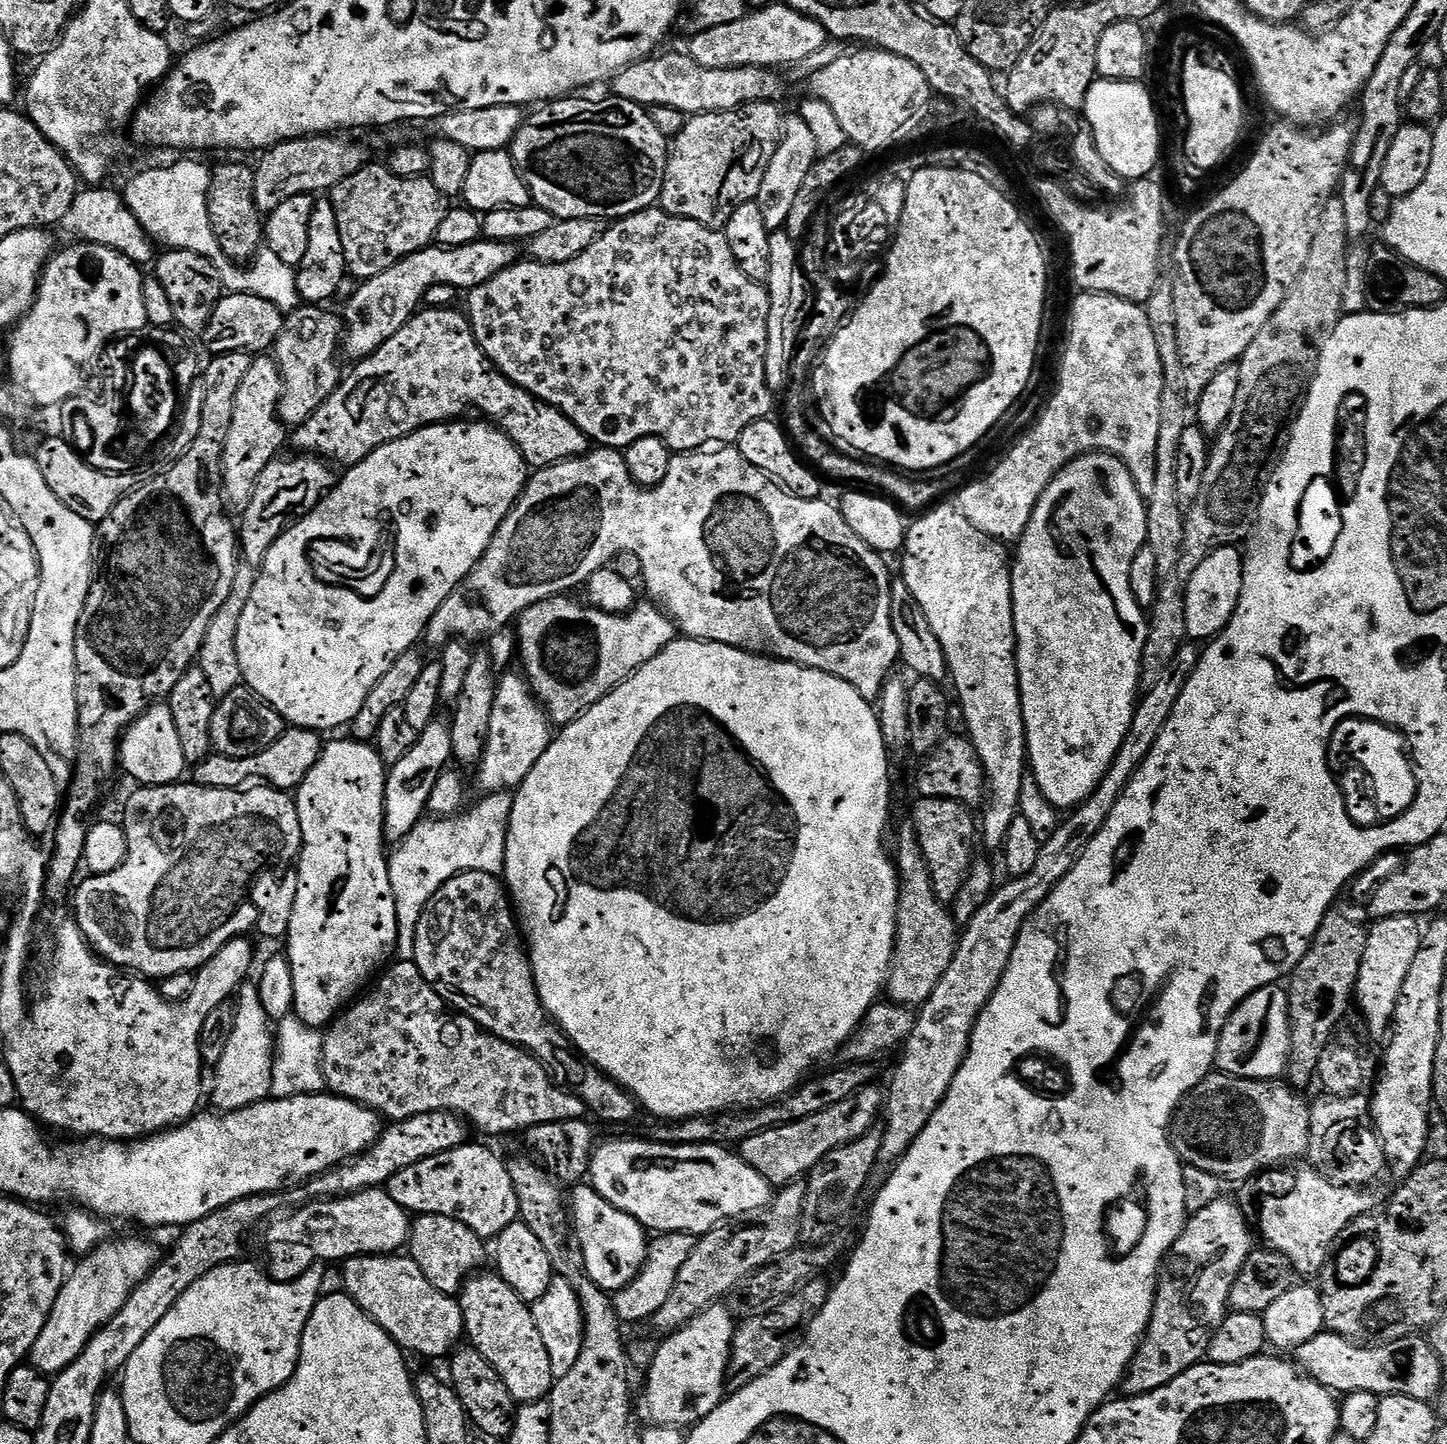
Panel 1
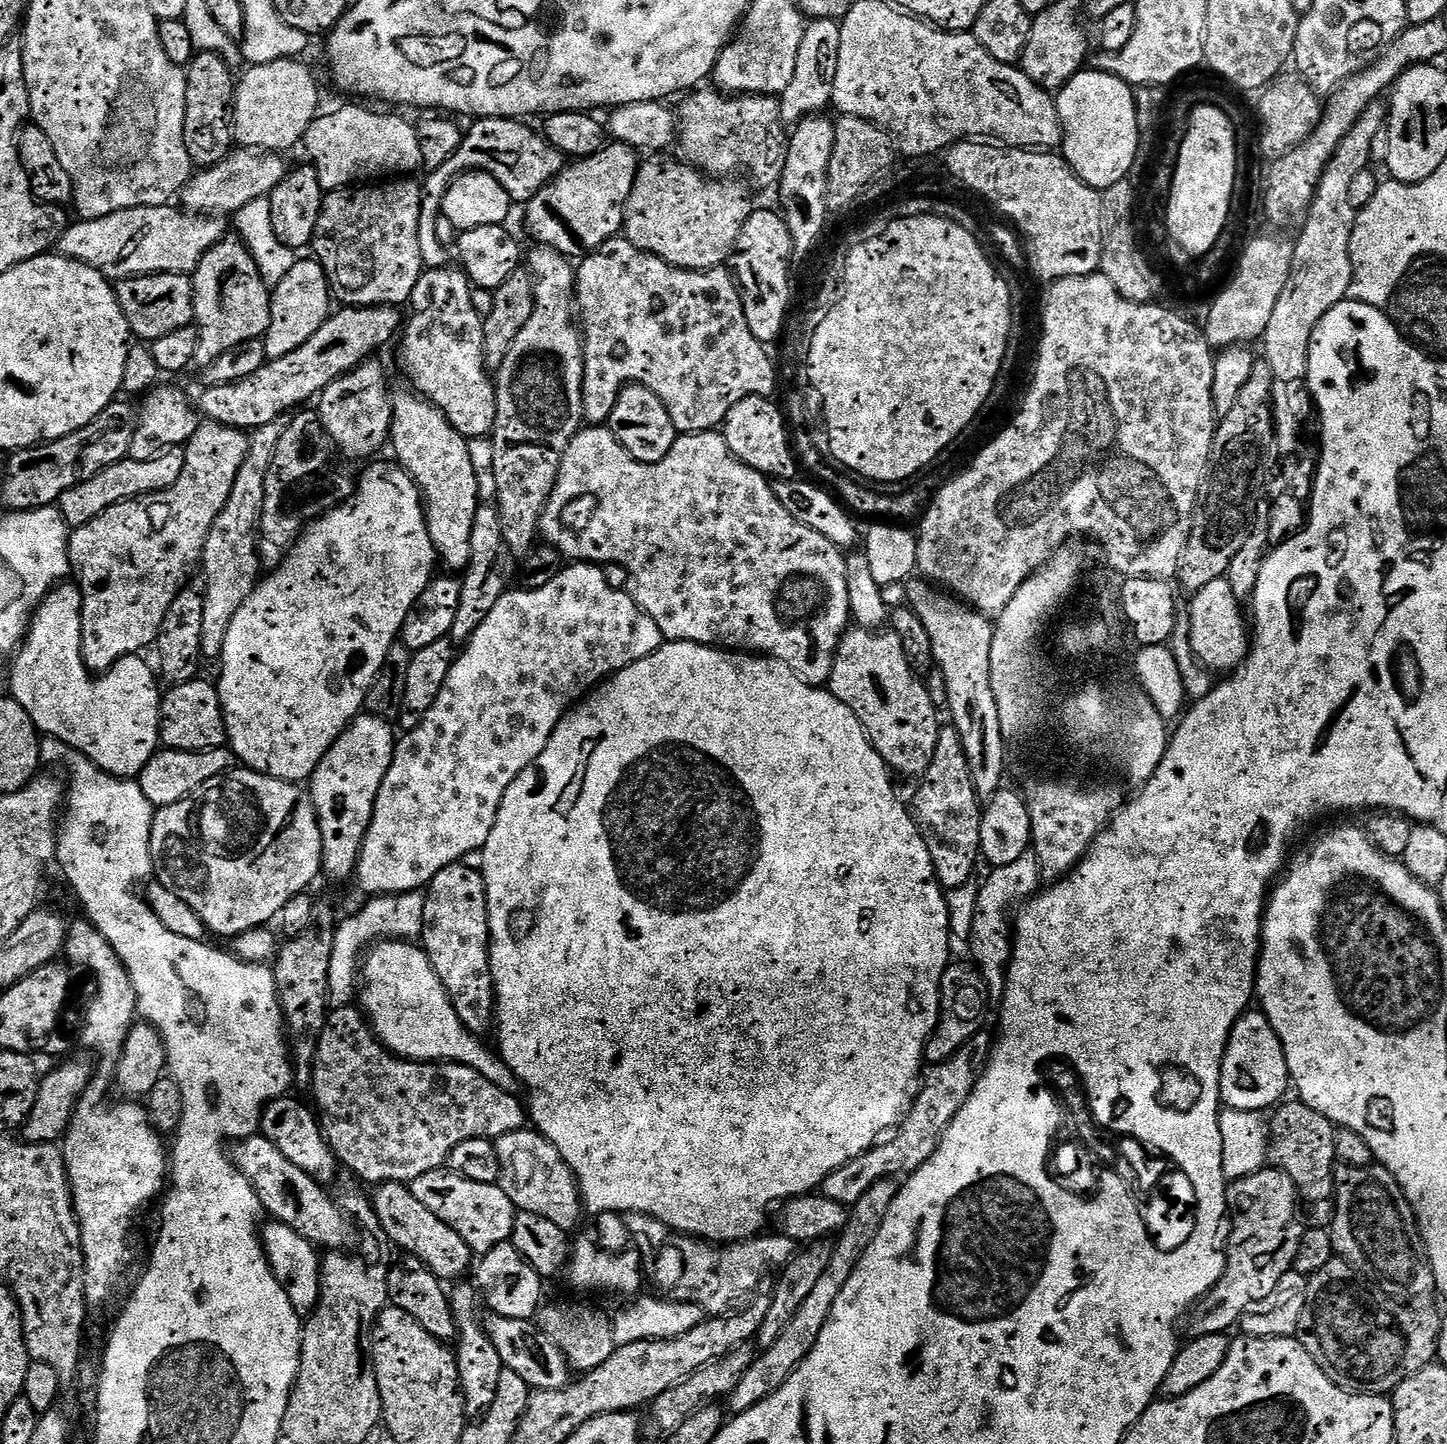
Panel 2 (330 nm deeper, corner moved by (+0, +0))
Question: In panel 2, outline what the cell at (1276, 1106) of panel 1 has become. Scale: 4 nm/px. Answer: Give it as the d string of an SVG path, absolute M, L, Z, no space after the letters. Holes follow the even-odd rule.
M1292 1098L1281 1103L1275 1109L1276 1117L1270 1120L1270 1135L1268 1137L1267 1163L1279 1168L1296 1183L1297 1193L1304 1196L1312 1204L1324 1204L1333 1199L1336 1187L1334 1175L1338 1161L1334 1154L1334 1138L1337 1129L1318 1110L1310 1110L1310 1106Z

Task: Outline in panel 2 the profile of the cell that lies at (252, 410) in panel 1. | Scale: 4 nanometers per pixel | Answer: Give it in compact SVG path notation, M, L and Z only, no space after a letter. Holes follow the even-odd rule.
M205 419L198 426L198 430L194 430L194 438L190 438L184 448L186 466L182 466L182 478L178 478L178 482L174 486L170 486L164 492L147 492L144 496L133 496L127 500L122 500L119 504L110 506L110 510L106 510L98 518L79 525L69 535L68 557L72 563L71 575L74 577L84 599L80 607L80 621L82 622L82 650L80 653L84 655L84 664L88 667L89 672L93 674L109 672L122 658L143 653L145 651L143 648L151 649L155 645L158 634L162 630L162 622L166 618L166 610L170 610L170 602L174 602L174 598L189 583L190 577L188 575L195 568L197 571L198 565L204 558L206 538L210 534L214 522L220 519L220 515L228 507L228 501L232 499L232 487L238 478L238 470L242 470L242 462L246 462L249 439L249 433L245 429L231 428L214 420Z

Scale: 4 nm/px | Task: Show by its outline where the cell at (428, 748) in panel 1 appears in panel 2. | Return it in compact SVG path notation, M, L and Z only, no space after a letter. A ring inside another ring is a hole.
M492 502L481 503L478 514L474 514L474 534L470 534L470 562L462 576L462 599L458 602L458 614L454 617L451 641L457 646L468 643L469 638L486 622L486 614L498 606L498 598L509 591L512 575L517 575L518 560L512 556L502 534L499 510Z

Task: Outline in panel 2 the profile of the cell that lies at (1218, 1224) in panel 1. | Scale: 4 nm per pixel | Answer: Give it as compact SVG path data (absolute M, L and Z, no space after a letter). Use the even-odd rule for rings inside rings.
M1265 1166L1260 1171L1250 1174L1241 1180L1231 1181L1226 1188L1226 1204L1236 1217L1232 1220L1232 1233L1228 1236L1228 1248L1224 1258L1224 1273L1216 1285L1205 1296L1196 1301L1187 1317L1189 1333L1192 1336L1205 1336L1206 1334L1227 1333L1228 1328L1235 1329L1240 1323L1240 1317L1245 1312L1269 1300L1282 1278L1287 1272L1292 1271L1292 1263L1298 1254L1298 1242L1302 1238L1306 1227L1296 1217L1296 1200L1298 1193L1296 1183L1281 1172L1279 1168Z

